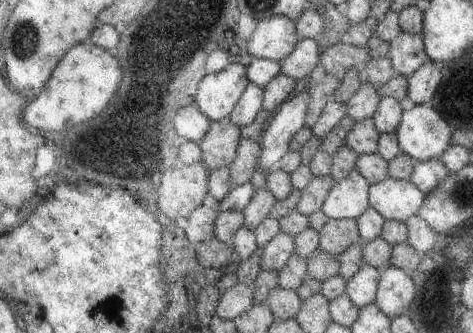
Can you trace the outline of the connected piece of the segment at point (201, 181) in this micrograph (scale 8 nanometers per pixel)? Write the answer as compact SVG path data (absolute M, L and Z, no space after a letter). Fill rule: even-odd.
M201 162L191 165L176 165L164 171L156 186L156 206L158 210L173 223L178 216L187 217L192 210L202 205L202 200L208 194L208 174Z

